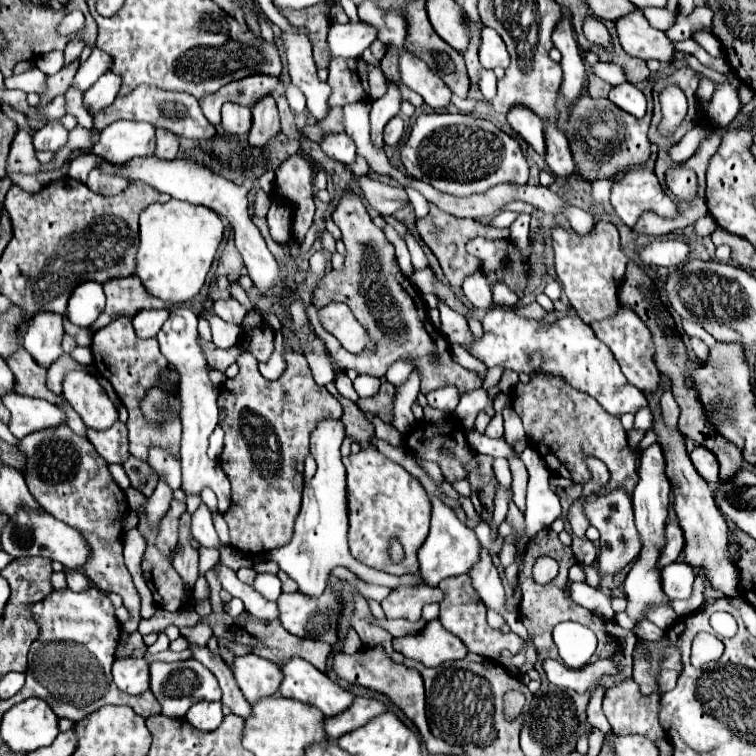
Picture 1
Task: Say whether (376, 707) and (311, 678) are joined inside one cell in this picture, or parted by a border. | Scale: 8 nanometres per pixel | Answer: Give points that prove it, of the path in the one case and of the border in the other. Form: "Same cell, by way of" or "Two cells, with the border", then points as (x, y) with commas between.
Two cells, with the border (327, 718), (340, 715), (340, 713), (343, 713), (344, 711), (346, 711), (346, 709), (349, 709), (356, 698)

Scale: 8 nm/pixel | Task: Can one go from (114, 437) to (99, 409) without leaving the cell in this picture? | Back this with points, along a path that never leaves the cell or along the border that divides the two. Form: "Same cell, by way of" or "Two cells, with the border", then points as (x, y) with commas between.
Two cells, with the border (87, 428), (95, 430), (106, 430), (110, 429), (110, 427), (112, 427), (112, 425), (114, 425), (116, 421), (119, 421)

